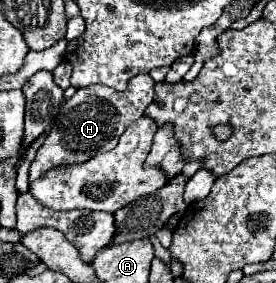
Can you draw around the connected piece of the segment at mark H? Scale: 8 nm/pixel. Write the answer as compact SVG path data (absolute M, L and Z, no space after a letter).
M149 74L133 76L123 92L117 92L107 86L87 86L77 90L69 100L65 100L59 108L55 124L47 134L45 142L35 154L35 160L29 168L29 180L37 180L47 170L61 164L79 164L95 154L107 152L115 148L121 132L133 124L137 118L145 114L145 108L153 102L153 78Z

